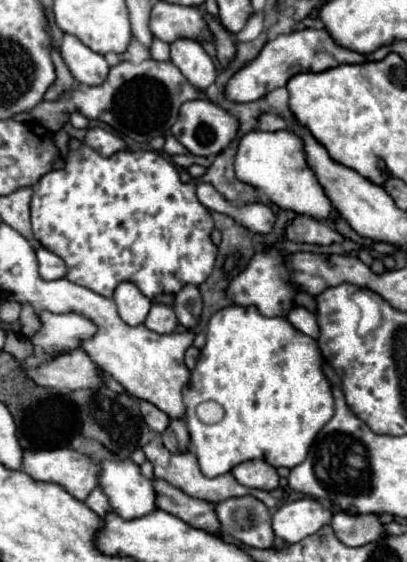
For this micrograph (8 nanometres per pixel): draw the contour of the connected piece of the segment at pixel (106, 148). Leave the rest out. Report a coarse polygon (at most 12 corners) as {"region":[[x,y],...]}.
{"region":[[87,129],[83,143],[101,155],[125,149],[123,139],[99,129]]}

